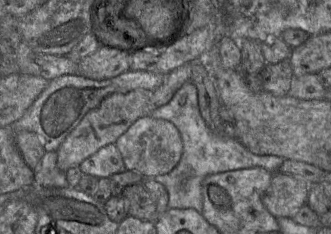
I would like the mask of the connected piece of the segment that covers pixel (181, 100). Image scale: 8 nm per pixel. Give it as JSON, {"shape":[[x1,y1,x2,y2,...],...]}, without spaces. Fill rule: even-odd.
{"shape":[[191,80,185,82,167,104,156,108,150,115,172,122,179,130,183,141,183,152,177,166,167,174,153,177,164,185,168,192,168,209,192,208,202,214,202,182,207,176,254,167,262,167,275,173,285,160,275,155,254,154,235,138,213,133,200,114,198,91]]}

